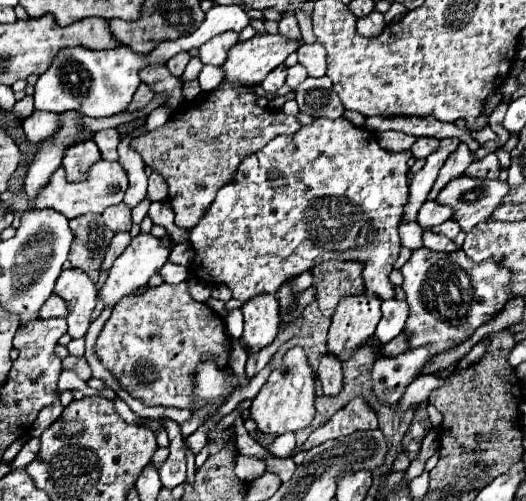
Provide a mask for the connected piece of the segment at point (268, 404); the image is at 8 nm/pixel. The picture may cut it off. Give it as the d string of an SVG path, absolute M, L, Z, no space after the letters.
M295 347L285 355L287 369L273 371L267 383L261 387L259 395L253 399L249 417L257 423L257 429L265 435L283 435L287 431L305 429L315 415L315 377L307 363L305 353Z

